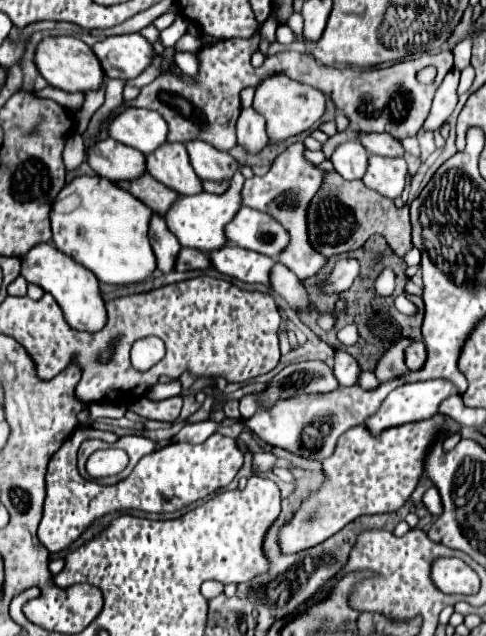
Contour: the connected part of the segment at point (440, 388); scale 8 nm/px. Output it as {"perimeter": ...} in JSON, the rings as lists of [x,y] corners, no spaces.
{"perimeter":[[[434,379],[434,381],[422,381],[422,383],[408,383],[402,385],[398,389],[394,389],[392,393],[388,393],[388,397],[382,401],[380,409],[370,415],[364,425],[366,429],[370,429],[370,433],[374,433],[374,437],[378,437],[378,433],[382,433],[384,429],[390,427],[398,427],[402,423],[412,423],[412,421],[422,421],[422,419],[430,419],[438,413],[438,405],[456,393],[456,387],[446,381],[446,379]]]}

